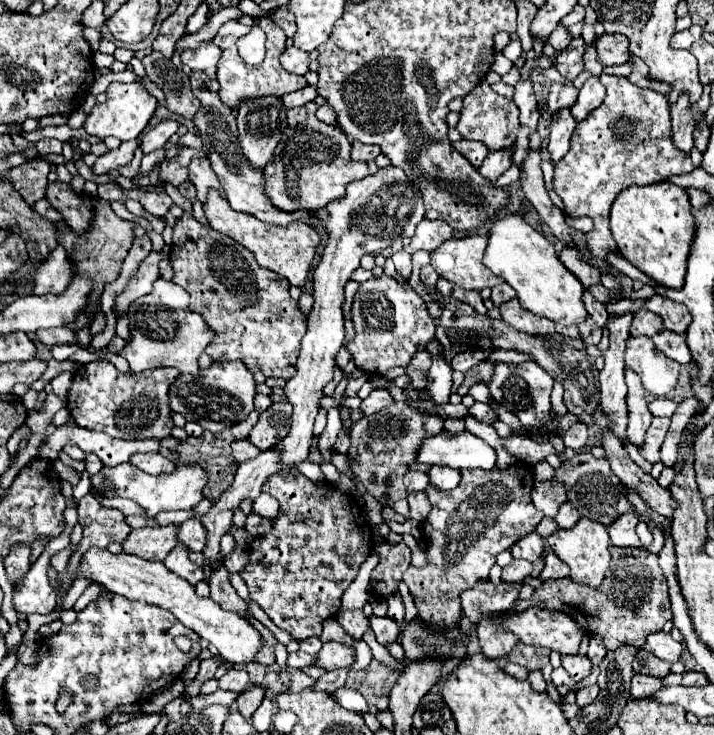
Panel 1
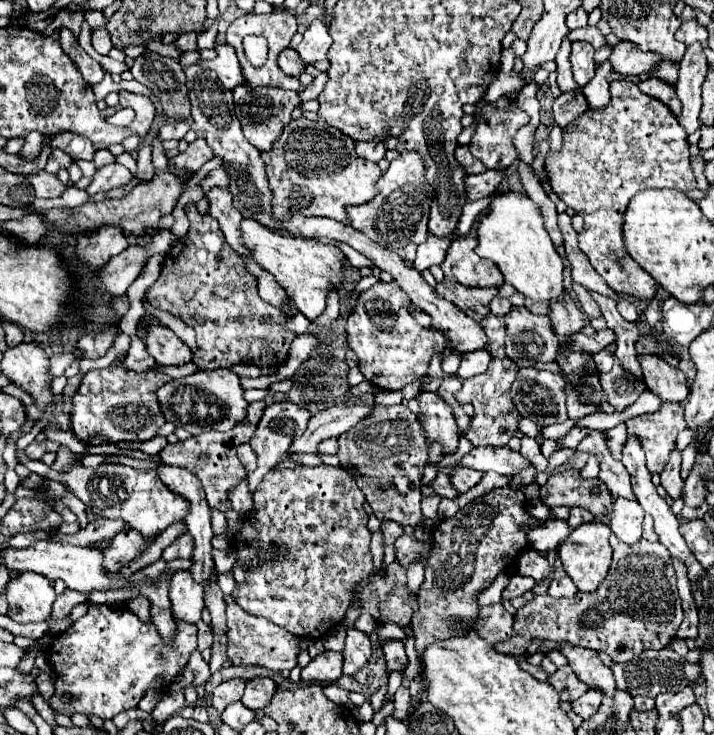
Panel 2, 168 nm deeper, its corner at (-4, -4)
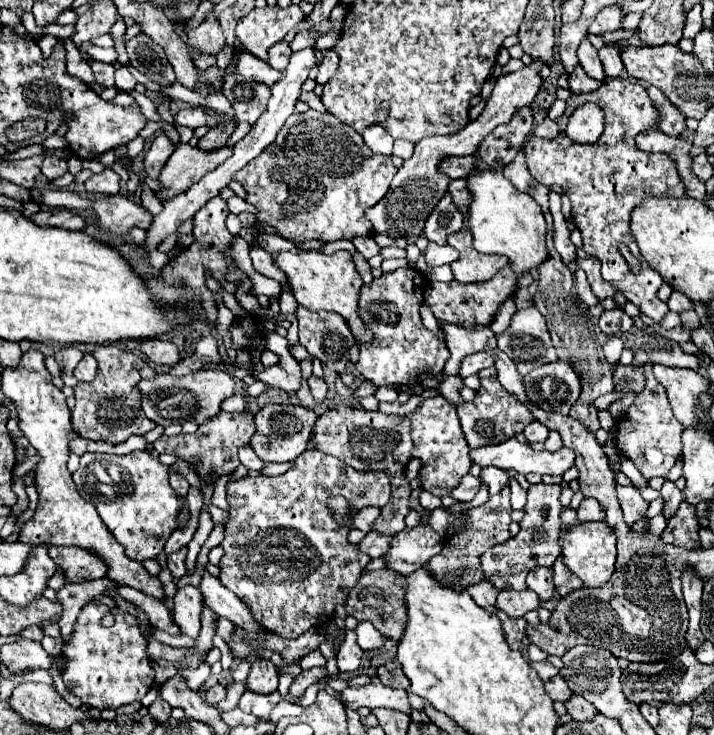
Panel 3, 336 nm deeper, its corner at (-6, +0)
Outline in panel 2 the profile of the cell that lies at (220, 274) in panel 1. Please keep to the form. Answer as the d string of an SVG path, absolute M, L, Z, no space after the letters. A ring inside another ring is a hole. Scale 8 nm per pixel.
M194 203L184 207L190 229L174 243L164 257L164 267L158 281L148 289L148 301L160 309L180 317L196 331L194 363L198 369L218 369L234 365L258 365L266 369L280 367L290 357L290 345L296 333L286 329L286 323L298 313L292 301L284 309L266 303L258 295L258 279L246 269L244 257L226 247L220 253L206 249L204 241L224 241L218 223L200 215Z

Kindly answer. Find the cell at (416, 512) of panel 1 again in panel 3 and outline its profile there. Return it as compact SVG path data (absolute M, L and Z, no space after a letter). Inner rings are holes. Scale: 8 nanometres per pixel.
M422 491L422 493L420 493L420 505L422 505L426 511L434 511L434 509L442 507L442 499L436 497L436 495L432 495L432 493L428 493L428 491Z

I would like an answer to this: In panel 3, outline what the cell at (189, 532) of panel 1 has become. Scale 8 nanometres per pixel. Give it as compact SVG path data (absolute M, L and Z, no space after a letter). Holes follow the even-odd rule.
M182 547L180 551L168 555L168 569L176 579L180 579L180 577L184 577L188 573L188 569L186 569L186 551L188 549Z

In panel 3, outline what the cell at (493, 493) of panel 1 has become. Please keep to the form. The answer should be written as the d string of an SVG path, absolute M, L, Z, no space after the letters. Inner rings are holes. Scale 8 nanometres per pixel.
M502 489L500 493L492 495L482 507L470 509L466 513L468 521L470 521L470 527L464 533L450 537L446 541L444 549L436 557L432 557L430 563L428 563L428 567L436 575L436 579L442 581L444 585L452 587L452 589L458 589L458 591L464 591L466 585L482 581L484 573L480 573L480 555L484 551L488 551L490 547L494 547L496 543L504 543L504 541L510 539L510 531L508 531L508 525L512 521L510 513L512 513L510 489Z

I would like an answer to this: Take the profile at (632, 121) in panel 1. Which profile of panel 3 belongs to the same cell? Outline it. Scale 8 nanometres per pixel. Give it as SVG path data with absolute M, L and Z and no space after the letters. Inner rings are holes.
M606 79L600 89L592 91L592 93L582 93L582 95L570 95L568 101L566 101L566 111L562 117L556 119L558 127L560 127L560 133L554 137L554 139L542 139L542 137L536 137L532 135L524 147L524 153L526 153L526 165L528 165L528 171L530 175L540 181L540 183L546 183L546 185L560 185L562 191L570 197L570 203L572 203L572 219L576 223L576 227L580 229L582 233L582 239L584 239L584 251L592 257L596 257L600 263L602 263L602 277L604 281L608 281L610 285L614 285L618 291L622 291L626 295L628 301L632 301L644 315L652 317L654 321L662 321L662 317L668 313L668 305L662 303L658 299L658 289L662 285L662 277L642 259L640 255L640 249L632 237L632 231L630 231L630 215L632 211L642 203L644 197L684 197L686 191L684 191L684 185L678 177L678 171L676 171L676 163L668 157L668 155L662 155L662 153L644 153L636 147L636 141L634 137L648 129L648 127L656 127L656 107L652 105L648 93L646 93L646 87L642 87L640 83L630 83L628 79ZM588 101L594 101L600 105L600 109L604 111L604 133L602 137L596 141L596 143L576 143L576 141L568 141L568 135L566 135L566 123L570 119L570 115L574 113L574 109L580 105L580 103L588 103ZM620 243L626 243L632 251L632 255L636 259L642 261L642 273L640 275L632 275L632 271L628 269L628 263L626 259L622 257L618 245Z

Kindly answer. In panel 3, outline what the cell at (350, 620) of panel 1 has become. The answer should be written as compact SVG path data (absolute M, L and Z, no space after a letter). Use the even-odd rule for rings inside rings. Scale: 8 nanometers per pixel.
M348 631L346 633L346 639L344 643L340 645L340 651L336 655L338 659L338 669L340 671L356 671L360 667L360 661L362 661L362 655L364 651L358 647L356 643L356 633L354 631Z

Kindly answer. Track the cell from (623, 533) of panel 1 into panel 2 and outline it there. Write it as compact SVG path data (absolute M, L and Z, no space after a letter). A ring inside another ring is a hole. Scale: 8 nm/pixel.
M620 497L614 501L614 513L610 513L610 529L622 543L634 545L642 539L642 519L644 509L640 503Z

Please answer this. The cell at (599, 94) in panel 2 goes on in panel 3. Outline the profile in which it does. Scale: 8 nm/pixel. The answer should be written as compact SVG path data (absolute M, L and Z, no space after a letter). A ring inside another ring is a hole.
M606 45L606 47L598 49L598 55L600 55L600 61L604 65L606 77L618 77L620 71L624 69L622 59L620 59L620 51L616 47L612 47L612 45Z

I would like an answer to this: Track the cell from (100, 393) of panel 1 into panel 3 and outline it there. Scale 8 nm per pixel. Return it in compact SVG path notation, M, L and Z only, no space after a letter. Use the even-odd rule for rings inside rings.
M100 345L92 353L98 361L96 379L90 383L80 381L74 387L76 407L72 409L72 427L84 439L106 441L106 443L122 443L132 435L144 435L156 427L156 423L148 421L140 409L140 393L136 393L136 383L140 379L154 377L156 371L138 355L120 351L116 345Z

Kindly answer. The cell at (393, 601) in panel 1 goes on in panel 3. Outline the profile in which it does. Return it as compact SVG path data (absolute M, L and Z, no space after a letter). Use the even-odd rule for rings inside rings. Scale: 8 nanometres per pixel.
M364 621L364 623L358 623L358 627L354 629L354 633L356 633L356 643L358 643L364 651L368 651L368 649L378 649L378 647L382 647L382 645L386 643L384 637L380 637L380 633L376 633L376 627L366 625L366 621Z

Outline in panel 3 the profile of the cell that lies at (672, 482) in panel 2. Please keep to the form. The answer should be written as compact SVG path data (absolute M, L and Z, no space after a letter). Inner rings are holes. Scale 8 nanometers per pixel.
M666 481L660 489L660 495L662 495L662 501L664 501L664 509L662 509L662 515L666 519L672 519L678 511L678 505L680 505L680 491L674 483Z

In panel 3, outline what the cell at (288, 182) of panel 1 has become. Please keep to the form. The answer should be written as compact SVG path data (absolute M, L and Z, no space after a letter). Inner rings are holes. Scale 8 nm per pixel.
M306 111L290 115L280 133L276 135L274 143L268 145L268 149L264 149L260 157L252 159L232 179L244 187L248 195L246 201L256 207L256 221L272 225L280 237L294 243L310 239L330 243L336 239L352 241L354 237L374 235L372 223L366 217L366 209L376 205L376 201L386 195L396 171L398 169L392 165L392 157L372 153L366 147L362 135L338 121L334 115Z

